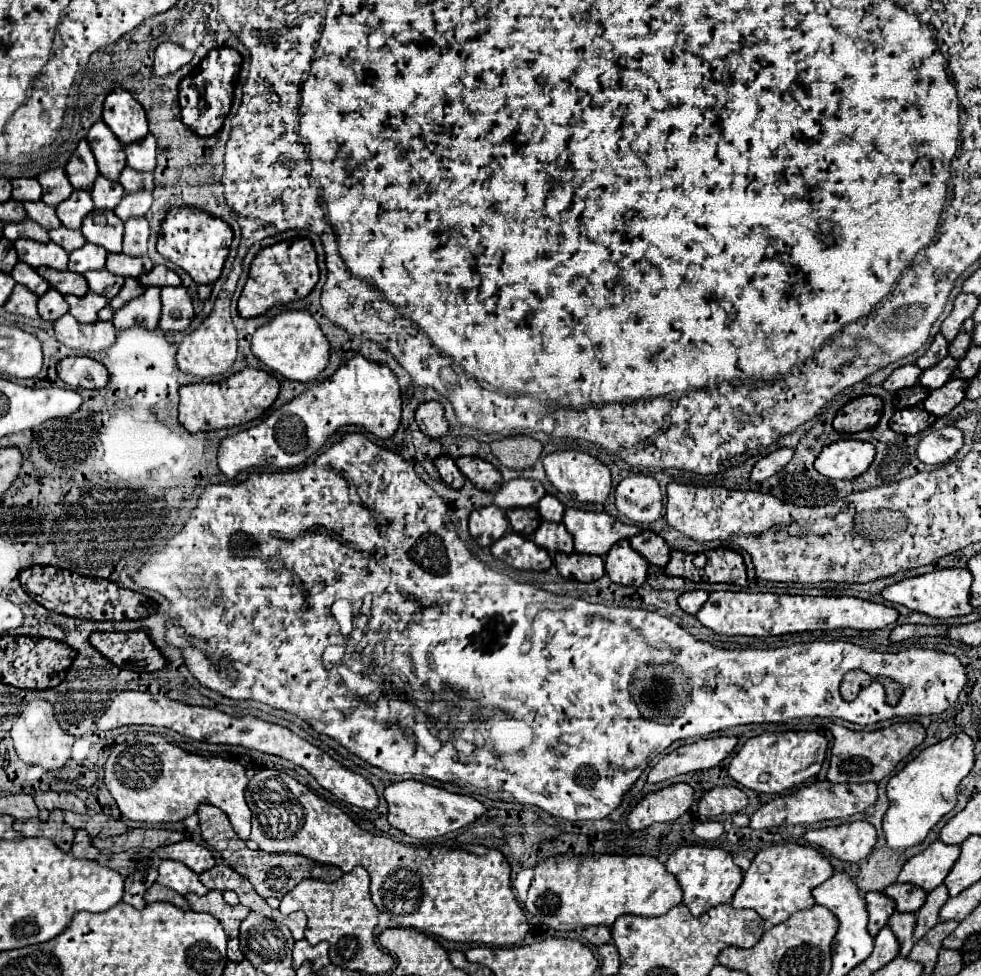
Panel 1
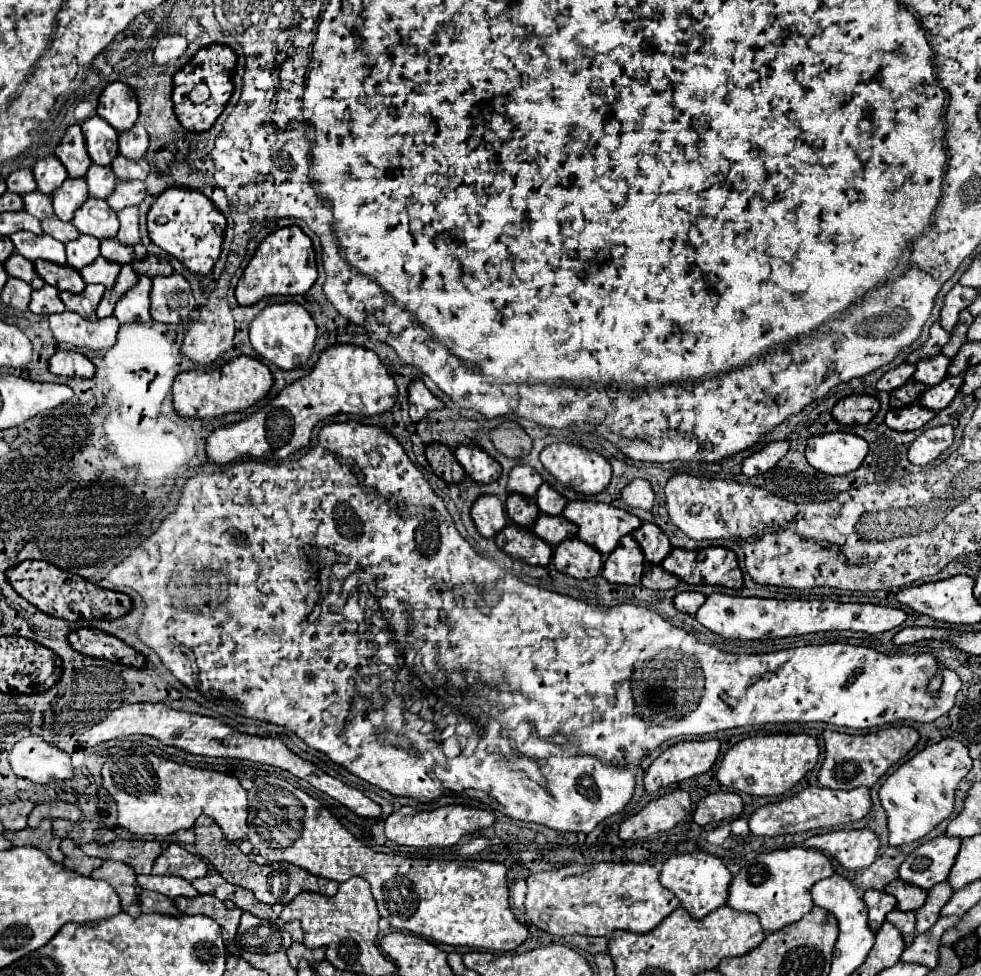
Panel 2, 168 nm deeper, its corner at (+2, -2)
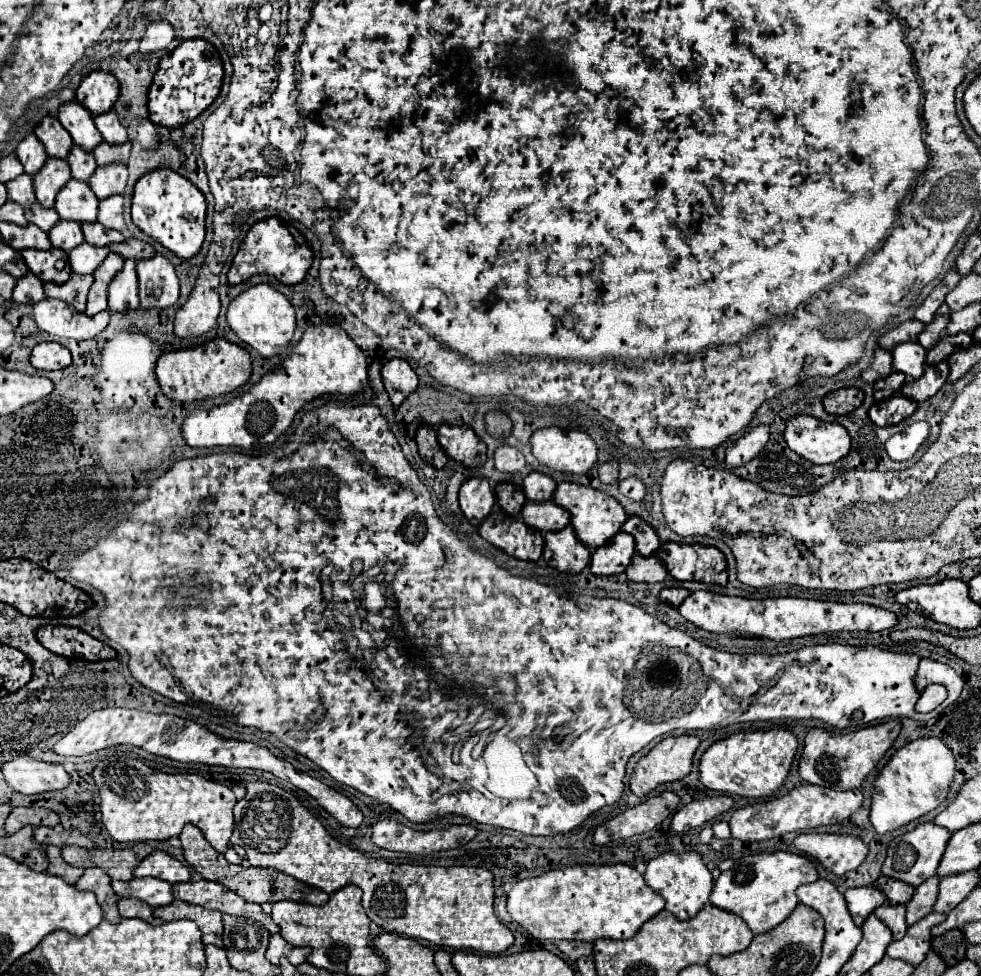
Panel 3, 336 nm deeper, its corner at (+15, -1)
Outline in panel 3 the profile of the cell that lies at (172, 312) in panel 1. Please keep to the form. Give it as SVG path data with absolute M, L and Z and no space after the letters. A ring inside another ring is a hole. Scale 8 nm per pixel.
M164 256L136 262L142 308L170 308L180 298L180 284L174 266Z

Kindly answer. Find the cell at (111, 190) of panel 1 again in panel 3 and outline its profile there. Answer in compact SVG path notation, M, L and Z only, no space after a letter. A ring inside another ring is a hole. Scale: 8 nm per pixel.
M72 146L72 150L70 150L70 156L68 156L68 160L66 160L68 164L70 164L70 168L72 168L72 178L76 178L76 180L80 180L80 182L88 182L88 178L94 174L94 170L96 170L96 160L94 160L94 156L92 156L92 152L86 152L86 150L82 150L80 146Z

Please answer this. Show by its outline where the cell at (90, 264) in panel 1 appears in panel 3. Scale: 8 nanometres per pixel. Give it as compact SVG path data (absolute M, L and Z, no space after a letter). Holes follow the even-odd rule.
M60 220L50 232L50 242L54 248L58 250L64 250L64 252L70 252L74 250L76 246L80 246L84 242L84 234L82 234L82 228L78 226L78 222L66 222L66 220Z

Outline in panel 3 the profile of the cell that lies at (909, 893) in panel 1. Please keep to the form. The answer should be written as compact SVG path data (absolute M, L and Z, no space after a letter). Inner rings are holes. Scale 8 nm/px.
M880 876L874 882L874 888L884 892L884 896L888 898L888 904L906 904L912 898L912 892L914 892L914 888L910 884L888 878L888 876Z

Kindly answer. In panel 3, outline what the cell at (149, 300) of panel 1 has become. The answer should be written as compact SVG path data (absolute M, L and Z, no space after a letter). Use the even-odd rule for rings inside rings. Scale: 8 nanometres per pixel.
M126 260L124 268L112 284L108 286L108 310L110 312L122 312L122 310L136 310L140 306L138 302L138 278L136 278L136 262Z

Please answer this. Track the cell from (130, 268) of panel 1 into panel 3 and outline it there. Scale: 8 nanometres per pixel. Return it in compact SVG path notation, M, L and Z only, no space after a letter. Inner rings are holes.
M82 224L82 232L86 236L86 242L92 246L110 246L112 242L122 242L124 236L120 232L108 230L102 224Z

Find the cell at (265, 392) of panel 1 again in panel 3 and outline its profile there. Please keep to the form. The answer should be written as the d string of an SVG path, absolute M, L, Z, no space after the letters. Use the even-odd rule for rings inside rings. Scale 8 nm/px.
M220 338L190 350L168 352L156 362L156 378L160 382L160 388L168 398L176 402L212 400L230 394L248 382L250 372L252 372L250 354L244 348Z

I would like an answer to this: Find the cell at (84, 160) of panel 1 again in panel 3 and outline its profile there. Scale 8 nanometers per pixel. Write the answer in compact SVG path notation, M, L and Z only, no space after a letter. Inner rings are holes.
M46 116L38 128L34 130L34 134L38 136L38 140L44 144L46 148L46 154L50 158L60 158L60 160L66 160L68 158L68 150L72 148L72 138L70 134L64 130L64 126L60 126L58 118L52 118L52 116Z

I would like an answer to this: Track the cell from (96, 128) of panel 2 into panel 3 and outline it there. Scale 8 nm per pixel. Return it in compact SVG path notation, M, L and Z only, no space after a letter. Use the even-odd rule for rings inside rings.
M68 102L68 104L60 106L58 120L70 132L74 144L82 146L82 150L92 152L102 142L102 136L98 134L96 126L94 126L92 114L88 110L84 110L84 106L80 106L78 102Z

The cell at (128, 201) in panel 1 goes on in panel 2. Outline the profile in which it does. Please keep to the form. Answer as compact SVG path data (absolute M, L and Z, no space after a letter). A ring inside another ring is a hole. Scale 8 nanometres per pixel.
M117 181L107 203L115 211L121 211L129 205L139 205L145 199L145 185L141 181Z

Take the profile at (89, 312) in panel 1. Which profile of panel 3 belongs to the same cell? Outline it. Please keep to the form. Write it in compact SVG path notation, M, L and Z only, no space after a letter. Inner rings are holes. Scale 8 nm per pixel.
M72 274L66 284L54 284L54 282L44 284L44 292L48 298L60 298L62 302L68 302L76 310L84 312L86 310L86 296L88 296L92 282L94 282L92 276Z

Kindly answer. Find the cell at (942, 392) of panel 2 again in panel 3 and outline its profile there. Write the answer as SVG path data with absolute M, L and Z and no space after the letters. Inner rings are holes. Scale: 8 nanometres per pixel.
M940 362L940 364L934 364L934 366L926 366L924 376L920 380L906 382L900 388L900 394L906 396L906 398L912 398L916 402L926 402L928 398L932 398L942 388L942 384L946 382L948 374L950 374L950 370L948 370L946 362Z

